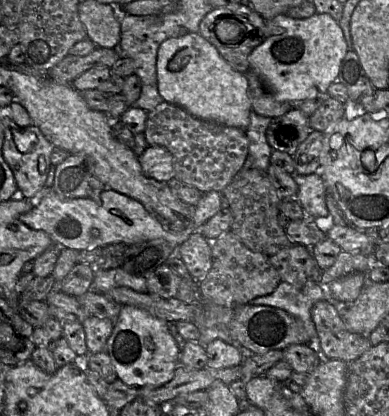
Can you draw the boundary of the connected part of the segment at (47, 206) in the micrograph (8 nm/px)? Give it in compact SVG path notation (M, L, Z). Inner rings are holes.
M44 187L35 206L20 216L20 220L32 229L45 232L55 246L78 251L105 247L113 243L136 244L154 239L164 239L177 247L184 243L193 229L173 230L148 211L139 201L111 188L104 188L99 198L63 198L53 189Z

